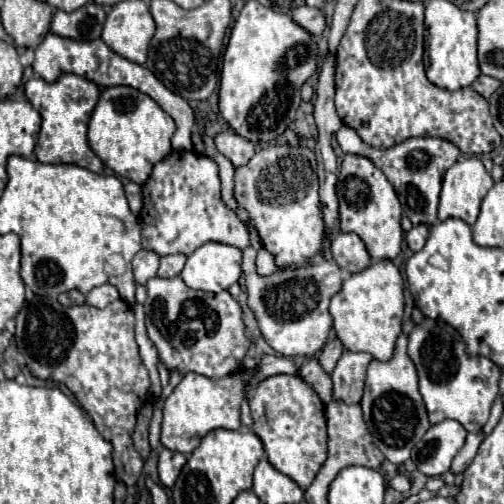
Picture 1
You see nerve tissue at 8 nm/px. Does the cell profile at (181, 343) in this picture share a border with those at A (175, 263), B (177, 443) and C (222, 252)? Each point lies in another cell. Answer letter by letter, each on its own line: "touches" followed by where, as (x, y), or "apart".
A: touches (168, 277)
B: touches (211, 377)
C: touches (199, 290)

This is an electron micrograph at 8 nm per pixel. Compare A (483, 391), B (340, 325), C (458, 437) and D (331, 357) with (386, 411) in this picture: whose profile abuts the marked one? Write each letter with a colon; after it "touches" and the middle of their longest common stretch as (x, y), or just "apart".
A: touches (417, 379)
B: touches (393, 351)
C: touches (418, 441)
D: apart

